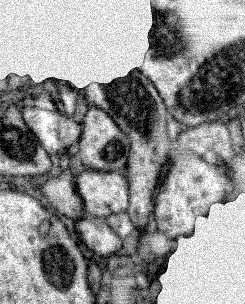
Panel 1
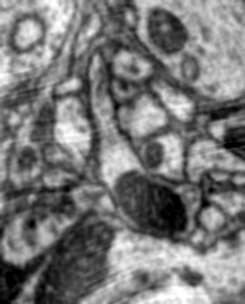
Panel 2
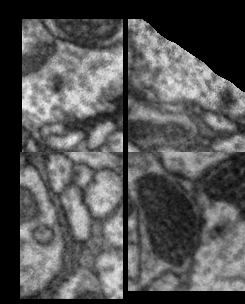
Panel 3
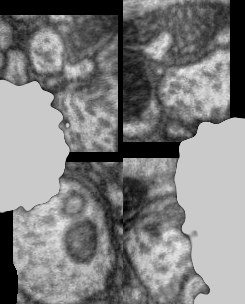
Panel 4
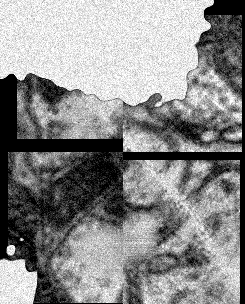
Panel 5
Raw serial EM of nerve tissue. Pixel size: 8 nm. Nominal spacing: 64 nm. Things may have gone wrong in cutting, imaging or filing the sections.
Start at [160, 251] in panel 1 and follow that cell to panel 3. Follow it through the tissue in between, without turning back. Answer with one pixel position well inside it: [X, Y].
[96, 135]

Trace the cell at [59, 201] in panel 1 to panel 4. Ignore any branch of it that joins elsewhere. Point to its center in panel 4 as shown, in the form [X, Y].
[121, 206]

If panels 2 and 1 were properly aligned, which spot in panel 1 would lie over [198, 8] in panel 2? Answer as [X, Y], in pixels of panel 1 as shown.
[19, 274]

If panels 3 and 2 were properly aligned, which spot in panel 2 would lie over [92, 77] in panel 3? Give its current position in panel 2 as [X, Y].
[14, 62]

